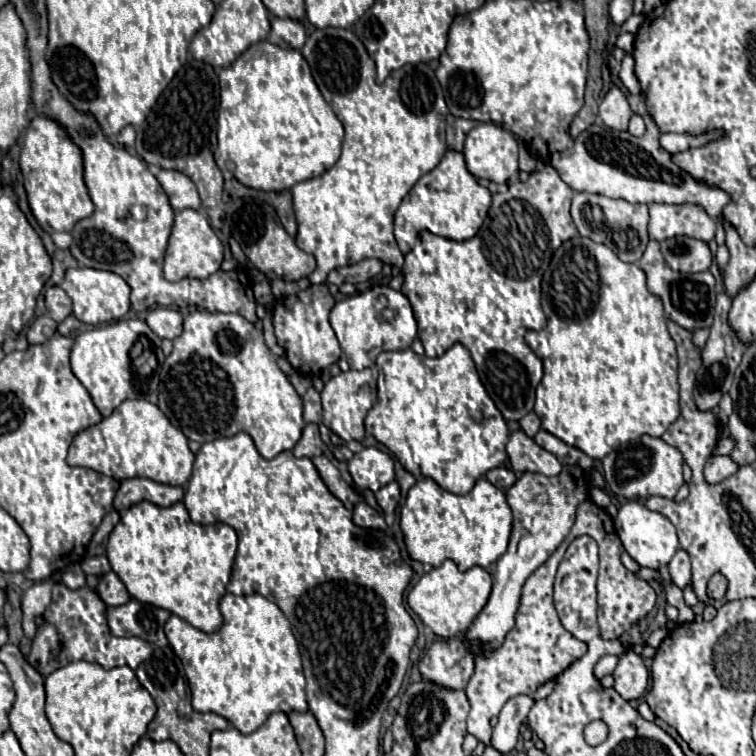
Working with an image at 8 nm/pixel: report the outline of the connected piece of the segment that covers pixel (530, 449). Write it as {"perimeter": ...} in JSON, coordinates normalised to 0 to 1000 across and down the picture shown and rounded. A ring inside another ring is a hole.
{"perimeter":[[[689,567],[676,573],[673,586],[671,586],[671,602],[673,602],[676,618],[689,626],[705,623],[705,626],[729,631],[729,628],[739,628],[739,623],[742,623],[739,607],[734,607],[734,602],[729,602],[726,597],[713,591]]]}

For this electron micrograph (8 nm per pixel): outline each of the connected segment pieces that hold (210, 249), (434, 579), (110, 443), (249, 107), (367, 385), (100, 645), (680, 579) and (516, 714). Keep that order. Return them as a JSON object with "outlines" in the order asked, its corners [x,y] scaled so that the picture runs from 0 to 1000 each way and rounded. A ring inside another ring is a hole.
{"outlines":[[[[242,276],[231,282],[226,313],[221,321],[218,332],[218,345],[216,345],[216,364],[221,372],[237,372],[237,369],[271,369],[290,358],[295,345],[295,324],[276,300],[274,290],[255,279],[255,276]]],[[[589,742],[581,750],[567,753],[541,782],[538,798],[554,813],[554,819],[575,835],[581,843],[604,843],[620,832],[626,819],[636,811],[649,784],[649,761],[639,750],[623,750],[607,755],[599,742]]],[[[192,528],[163,530],[134,560],[104,570],[91,591],[89,612],[115,618],[155,636],[197,631],[221,642],[245,642],[253,631],[258,602],[250,597],[247,578],[224,560],[216,544]]],[[[356,54],[332,60],[306,89],[290,97],[292,136],[287,152],[287,197],[283,210],[294,226],[294,216],[311,216],[308,234],[335,250],[374,253],[396,239],[414,237],[440,221],[451,205],[454,165],[433,142],[427,126],[417,115],[406,81],[393,65],[372,65]]],[[[485,485],[480,491],[462,488],[459,493],[448,493],[425,517],[427,562],[435,565],[440,573],[446,573],[459,586],[462,583],[480,583],[480,578],[483,578],[480,557],[483,557],[485,544],[493,538],[496,528],[499,528],[499,488]]],[[[73,771],[70,795],[60,806],[60,827],[52,829],[44,845],[38,877],[54,893],[65,893],[67,888],[94,874],[120,874],[120,877],[131,877],[136,885],[149,885],[157,877],[165,877],[173,885],[181,885],[181,880],[189,877],[200,864],[202,864],[202,856],[184,843],[147,840],[142,829],[142,816],[139,816],[139,798],[118,776],[94,782],[83,771]],[[75,856],[81,856],[78,864],[73,861]]],[[[898,726],[898,729],[890,734],[890,739],[888,739],[888,745],[885,745],[885,755],[888,755],[890,771],[893,771],[898,779],[903,779],[906,774],[914,771],[914,745],[911,745],[911,734],[909,734],[903,726]]],[[[684,919],[665,933],[665,940],[657,946],[660,954],[652,962],[649,988],[655,988],[665,999],[681,988],[687,975],[687,962],[697,951],[702,933],[705,933],[705,925],[697,919]]]]}

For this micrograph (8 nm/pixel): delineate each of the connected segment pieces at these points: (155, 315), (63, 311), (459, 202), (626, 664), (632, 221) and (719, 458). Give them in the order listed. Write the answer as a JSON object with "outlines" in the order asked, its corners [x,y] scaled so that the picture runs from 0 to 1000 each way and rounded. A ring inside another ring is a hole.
{"outlines":[[[[202,409],[194,417],[194,430],[216,448],[231,448],[242,438],[242,417],[229,409]]],[[[75,377],[73,380],[65,380],[60,385],[60,406],[62,406],[62,417],[67,417],[67,422],[73,422],[75,427],[81,427],[97,411],[94,409],[94,396]]],[[[591,197],[583,216],[570,229],[560,231],[554,242],[549,242],[549,247],[538,255],[538,261],[522,279],[522,315],[526,327],[532,335],[544,332],[552,316],[552,306],[557,303],[565,303],[583,313],[594,313],[599,319],[623,316],[639,298],[647,271],[649,255],[644,247],[634,245],[634,239],[618,226],[612,202]]],[[[835,858],[819,869],[819,880],[816,880],[811,896],[813,896],[813,914],[824,925],[835,927],[853,917],[856,901],[858,901],[858,888],[851,877],[851,869]]],[[[761,255],[755,269],[755,287],[763,306],[771,313],[779,313],[790,321],[808,327],[819,343],[829,348],[843,348],[858,321],[856,313],[856,271],[848,269],[829,269],[827,263],[806,263],[798,258],[779,258],[779,255]]],[[[940,602],[930,626],[938,639],[951,639],[959,631],[970,628],[975,620],[978,620],[978,615],[964,602]]]]}

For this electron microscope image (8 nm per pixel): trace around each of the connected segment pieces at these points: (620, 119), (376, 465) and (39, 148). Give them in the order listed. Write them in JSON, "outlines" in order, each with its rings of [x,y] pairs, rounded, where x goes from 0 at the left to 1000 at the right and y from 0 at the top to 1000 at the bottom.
{"outlines":[[[[808,112],[803,126],[798,128],[798,134],[792,136],[792,155],[798,157],[798,163],[803,168],[816,171],[816,173],[829,173],[829,163],[832,163],[835,152],[837,152],[837,147],[829,136],[827,123],[819,115]]],[[[483,591],[462,610],[462,626],[475,647],[499,649],[522,634],[520,607],[499,591]]],[[[54,152],[38,160],[26,192],[25,218],[46,292],[62,308],[94,306],[104,290],[118,287],[126,276],[110,239],[107,197],[91,184],[78,163]]]]}

